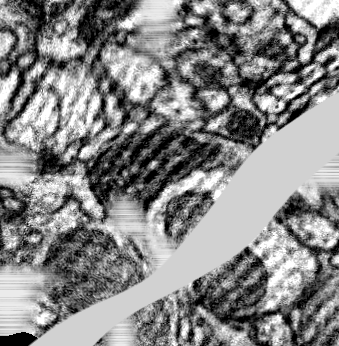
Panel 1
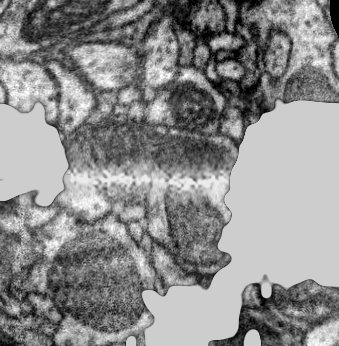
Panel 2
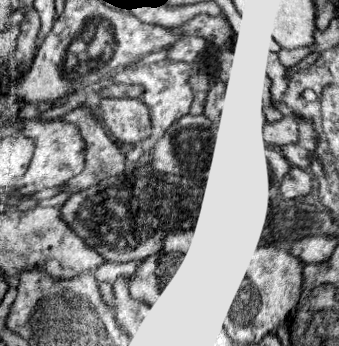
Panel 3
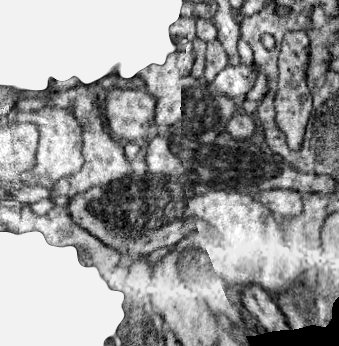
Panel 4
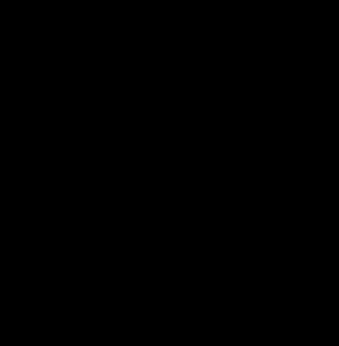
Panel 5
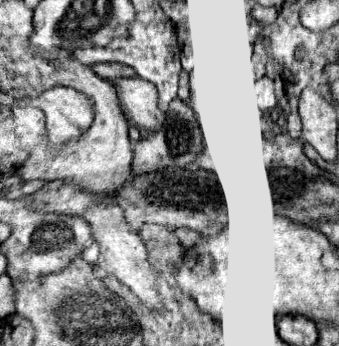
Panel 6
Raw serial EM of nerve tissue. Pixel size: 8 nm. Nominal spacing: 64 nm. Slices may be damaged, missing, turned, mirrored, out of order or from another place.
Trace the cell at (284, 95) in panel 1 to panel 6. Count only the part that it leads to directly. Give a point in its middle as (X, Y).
(262, 96)

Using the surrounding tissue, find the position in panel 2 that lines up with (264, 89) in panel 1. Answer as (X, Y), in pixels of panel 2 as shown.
(216, 69)

